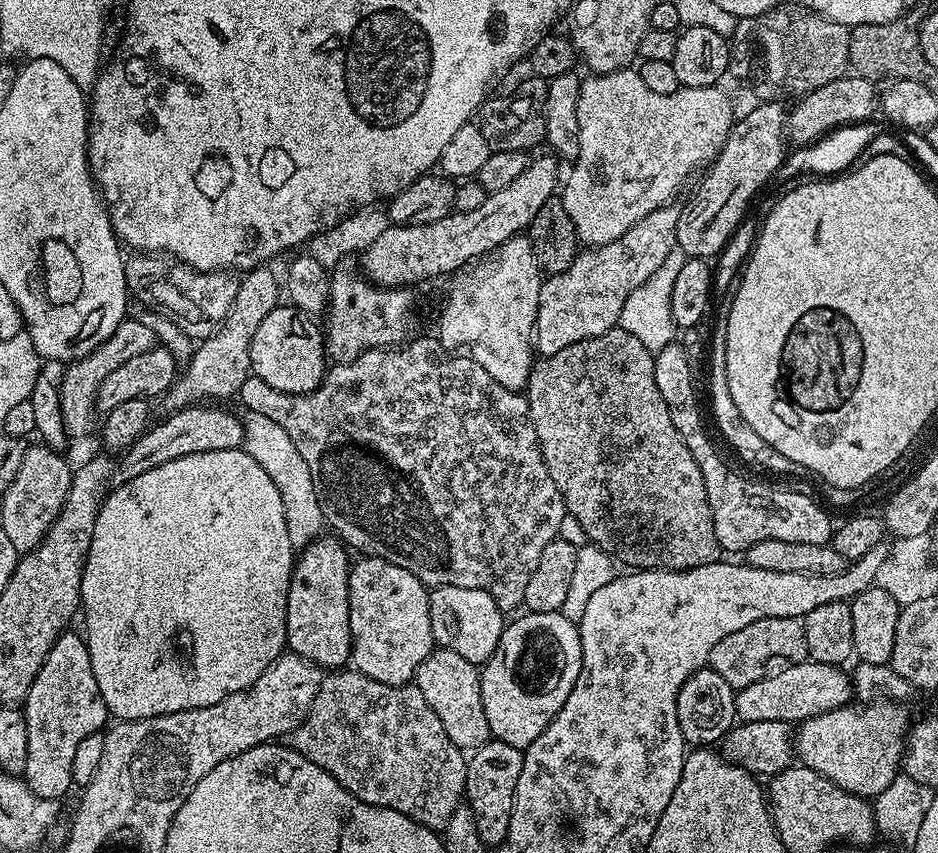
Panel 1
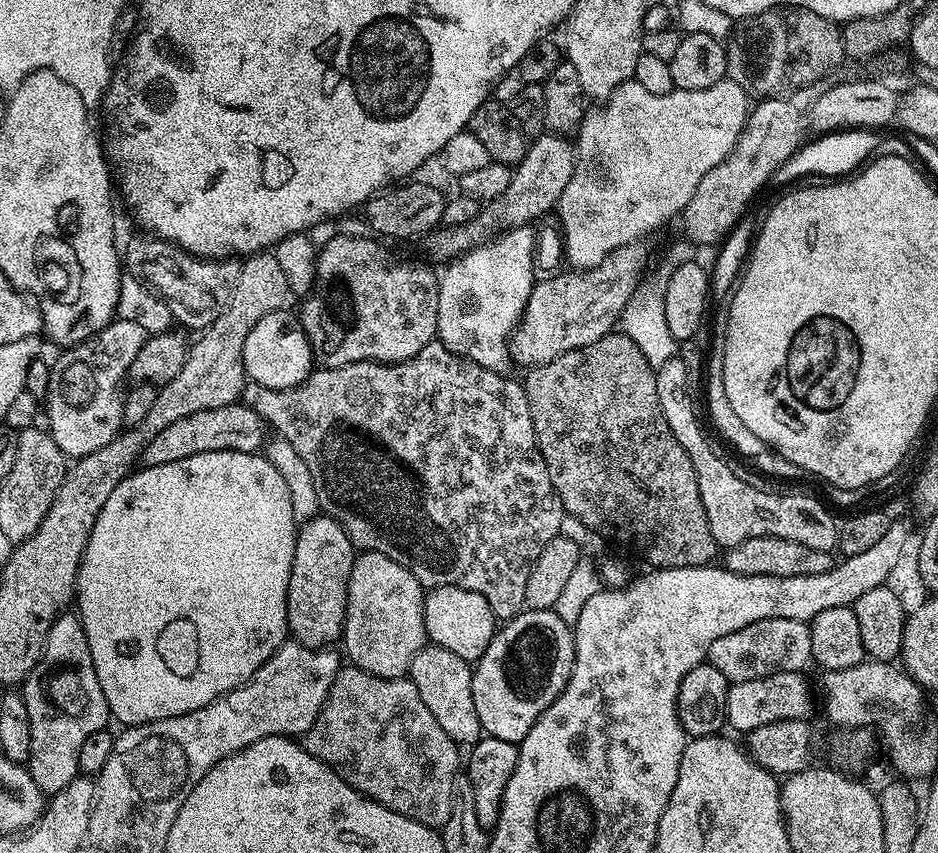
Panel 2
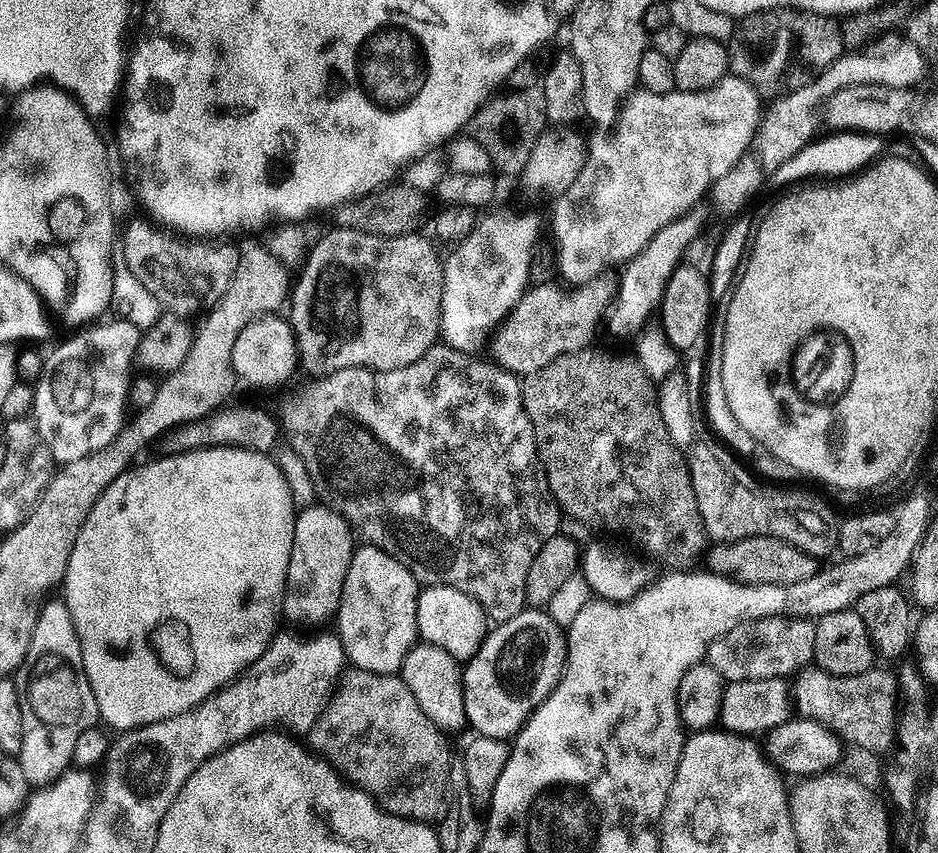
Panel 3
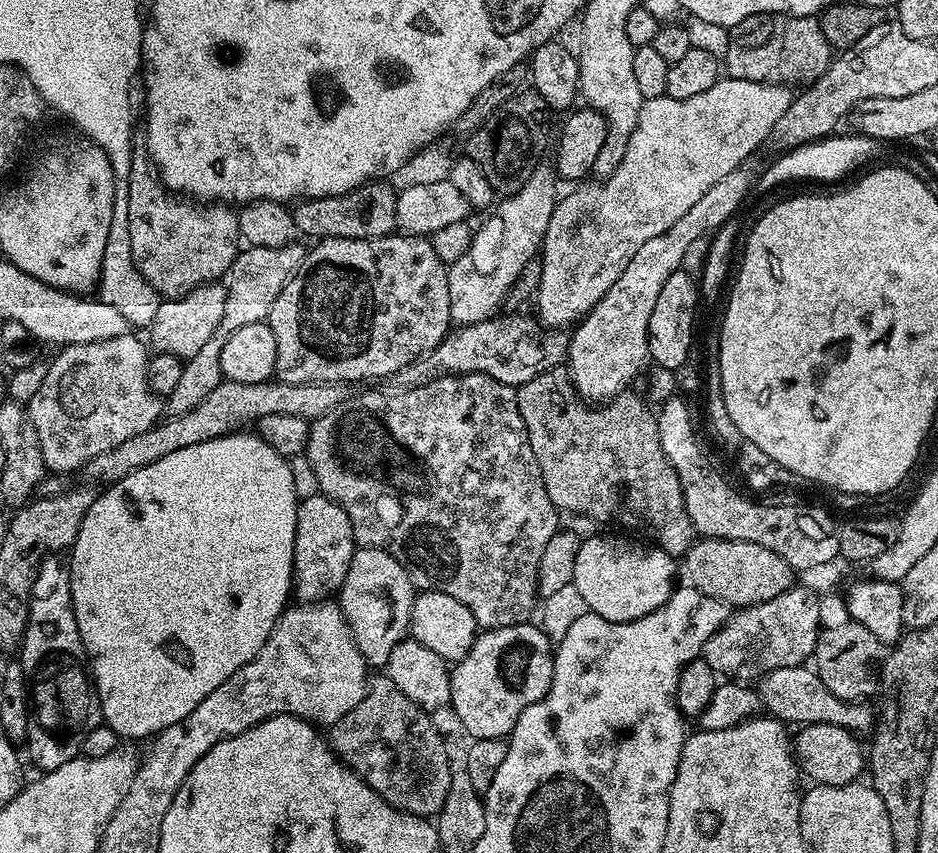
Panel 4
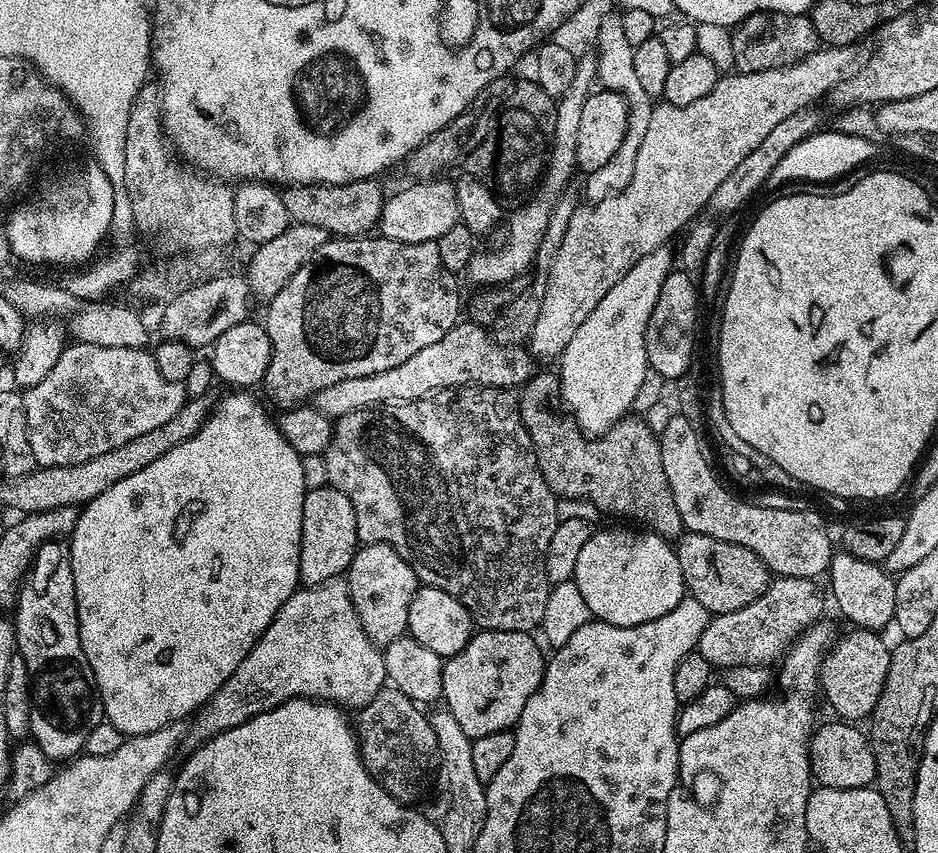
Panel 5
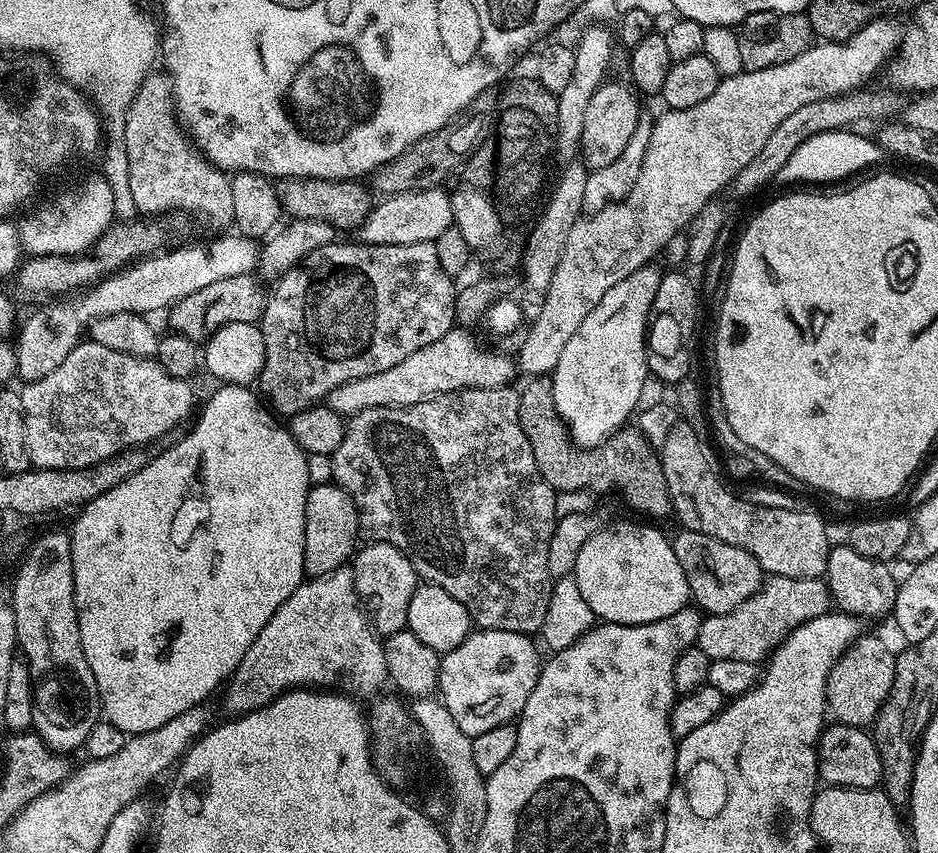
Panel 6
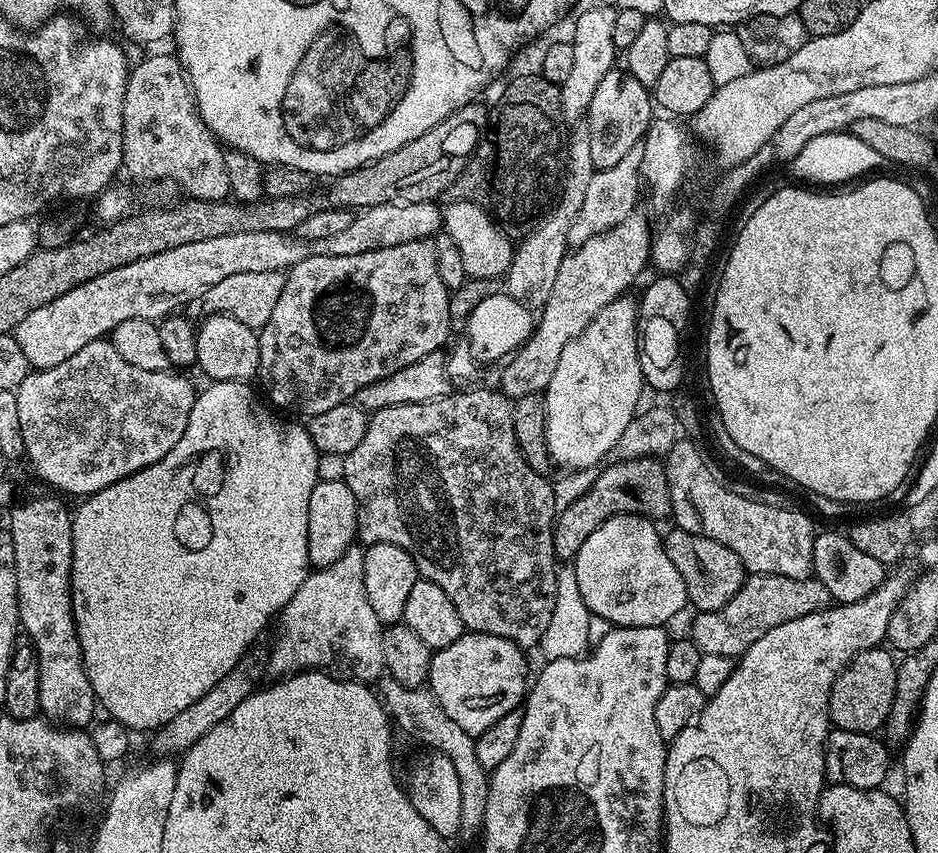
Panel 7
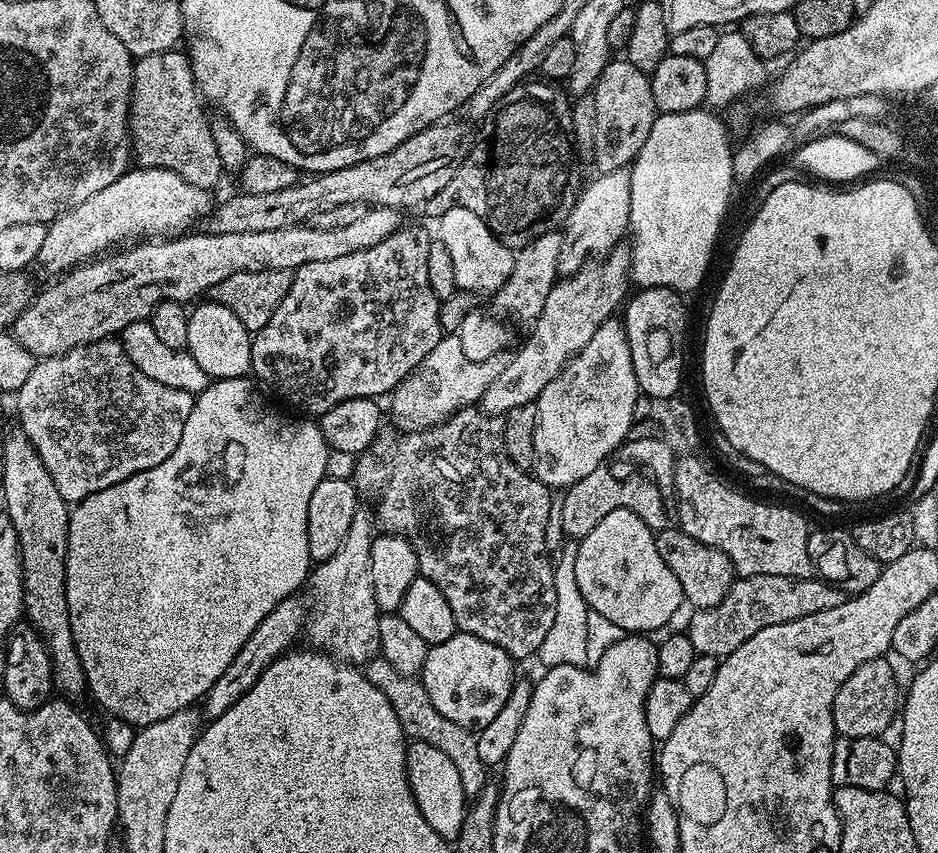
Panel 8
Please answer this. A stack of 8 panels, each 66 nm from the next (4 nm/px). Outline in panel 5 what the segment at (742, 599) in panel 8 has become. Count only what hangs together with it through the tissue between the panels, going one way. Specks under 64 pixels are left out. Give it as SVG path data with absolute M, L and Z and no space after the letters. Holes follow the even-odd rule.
M781 576L773 579L768 588L750 606L742 610L721 612L709 619L698 645L698 655L706 658L713 669L734 666L758 667L779 661L784 653L800 639L801 634L821 619L824 596L815 579Z

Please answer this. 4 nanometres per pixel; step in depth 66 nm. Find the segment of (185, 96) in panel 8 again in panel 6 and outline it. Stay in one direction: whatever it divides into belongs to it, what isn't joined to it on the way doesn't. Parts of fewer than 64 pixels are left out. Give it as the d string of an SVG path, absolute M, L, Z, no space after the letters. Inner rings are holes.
M150 74L138 86L128 109L124 123L126 162L130 170L130 194L134 194L134 206L140 214L159 214L183 210L189 214L205 212L216 220L231 221L234 201L230 194L230 176L218 168L196 147L190 139L177 111L171 79L167 75Z

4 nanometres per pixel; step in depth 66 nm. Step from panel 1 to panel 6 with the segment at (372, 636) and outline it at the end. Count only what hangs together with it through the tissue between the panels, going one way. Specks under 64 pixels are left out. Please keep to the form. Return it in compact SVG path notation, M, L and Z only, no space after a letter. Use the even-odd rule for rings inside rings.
M368 542L365 545L365 548L363 545L355 553L350 564L354 586L370 613L373 628L381 637L387 638L407 629L410 598L416 589L418 577L410 558L406 558L402 550L379 542Z

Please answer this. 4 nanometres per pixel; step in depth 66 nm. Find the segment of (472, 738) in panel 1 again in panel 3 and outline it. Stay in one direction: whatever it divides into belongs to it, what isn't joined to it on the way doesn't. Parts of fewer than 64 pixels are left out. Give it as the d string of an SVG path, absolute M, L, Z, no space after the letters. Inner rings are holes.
M417 642L406 654L398 675L410 688L410 694L414 694L418 706L422 706L422 714L426 714L430 722L439 726L441 732L453 734L452 732L467 725L462 664L450 654L446 654L446 650L433 644Z

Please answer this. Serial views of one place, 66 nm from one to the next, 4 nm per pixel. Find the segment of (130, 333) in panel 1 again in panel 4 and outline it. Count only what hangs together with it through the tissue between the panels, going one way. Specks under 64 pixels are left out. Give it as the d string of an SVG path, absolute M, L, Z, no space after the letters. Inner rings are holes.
M136 334L119 336L118 338L106 338L102 342L86 342L85 344L69 344L61 347L60 352L49 363L44 370L42 378L42 386L38 386L38 390L34 394L34 398L27 401L26 409L28 416L32 419L34 430L37 431L38 442L41 444L42 458L45 459L45 466L49 473L53 472L72 472L83 469L84 463L90 458L94 458L98 454L102 454L106 450L110 450L114 446L118 446L122 442L126 442L126 438L134 438L138 434L142 434L146 430L150 430L161 419L162 400L161 397L152 392L147 382L147 366L150 359L150 348L147 343L144 344L139 340Z

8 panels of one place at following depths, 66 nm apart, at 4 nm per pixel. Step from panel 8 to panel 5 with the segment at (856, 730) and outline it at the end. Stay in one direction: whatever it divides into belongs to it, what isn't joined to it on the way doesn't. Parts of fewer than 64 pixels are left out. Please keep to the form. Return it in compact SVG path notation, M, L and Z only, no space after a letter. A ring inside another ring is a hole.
M848 630L844 637L837 639L829 647L824 663L820 665L819 691L824 691L828 704L844 722L867 721L872 715L878 698L886 686L886 676L890 670L892 648L876 630Z

